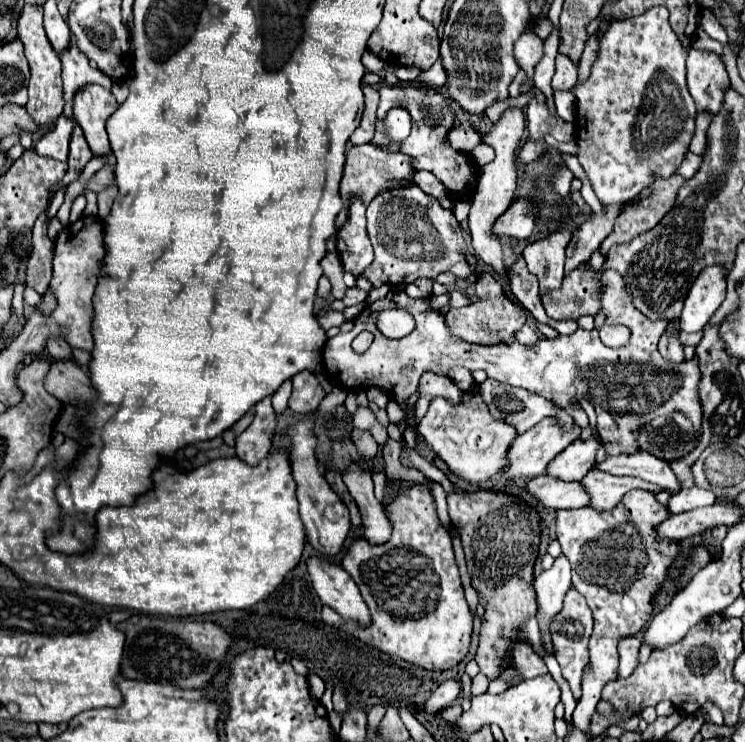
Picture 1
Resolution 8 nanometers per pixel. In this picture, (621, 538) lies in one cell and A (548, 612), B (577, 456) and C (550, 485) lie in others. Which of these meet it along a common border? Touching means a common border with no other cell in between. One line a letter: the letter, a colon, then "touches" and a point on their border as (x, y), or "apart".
A: touches (570, 569)
B: apart
C: touches (572, 508)

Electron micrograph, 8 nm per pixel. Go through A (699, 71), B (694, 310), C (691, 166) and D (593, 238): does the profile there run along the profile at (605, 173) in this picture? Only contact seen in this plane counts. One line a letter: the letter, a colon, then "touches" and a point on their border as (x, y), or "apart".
A: touches (686, 83)
B: apart
C: touches (681, 162)
D: touches (612, 204)

